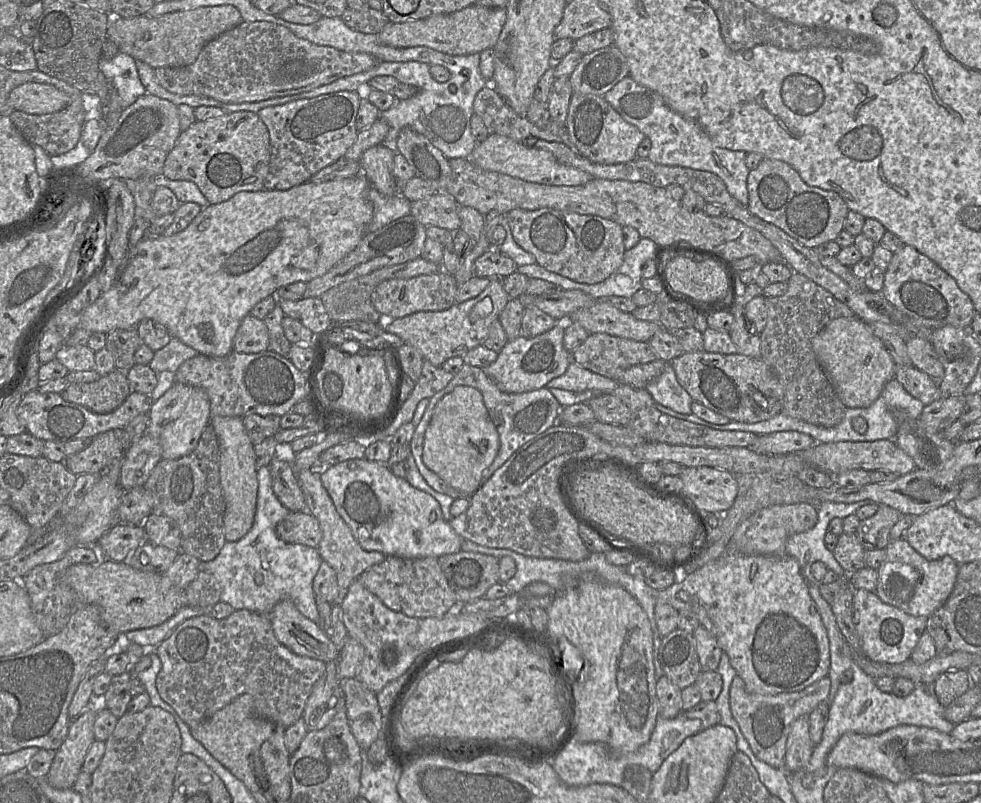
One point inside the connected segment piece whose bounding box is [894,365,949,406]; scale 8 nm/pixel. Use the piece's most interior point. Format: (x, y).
(920, 385)

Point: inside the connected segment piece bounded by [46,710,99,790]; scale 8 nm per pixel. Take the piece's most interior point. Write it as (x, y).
(67, 763)

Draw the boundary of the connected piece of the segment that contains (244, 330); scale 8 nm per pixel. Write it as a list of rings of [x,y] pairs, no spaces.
[[[246,315],[236,332],[233,351],[258,353],[269,349],[269,332],[263,320]]]

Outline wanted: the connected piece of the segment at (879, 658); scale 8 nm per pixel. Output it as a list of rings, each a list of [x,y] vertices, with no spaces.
[[[854,590],[853,624],[862,653],[871,661],[899,664],[909,659],[914,647],[926,631],[927,617],[912,616],[884,603],[874,591]]]

